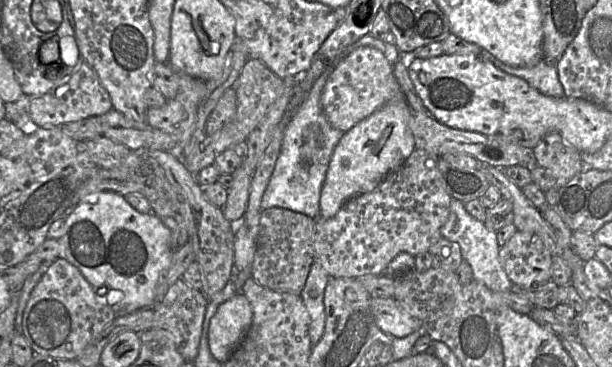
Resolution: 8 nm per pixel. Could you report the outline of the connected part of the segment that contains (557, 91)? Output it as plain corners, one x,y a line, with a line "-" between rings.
481,48
481,55
492,62
500,70
526,80
532,87
536,88
540,93
560,98
564,96
563,87
559,81
556,61
548,60
546,58
540,59
532,66
513,67
505,64
488,51

